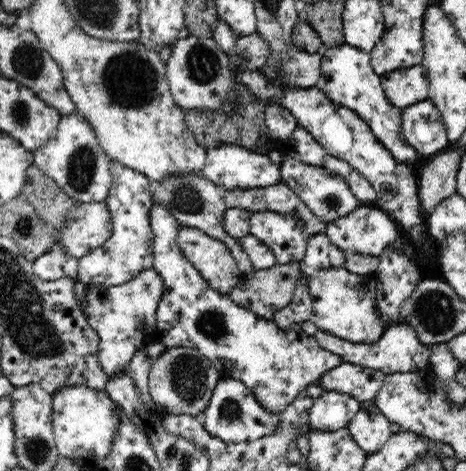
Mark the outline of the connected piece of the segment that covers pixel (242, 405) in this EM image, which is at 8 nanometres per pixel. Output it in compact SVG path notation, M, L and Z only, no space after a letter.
M222 377L214 394L208 402L208 408L204 410L205 422L202 427L214 437L218 437L226 442L250 442L264 436L272 436L280 426L280 415L266 411L256 395L248 390L244 382L234 378Z

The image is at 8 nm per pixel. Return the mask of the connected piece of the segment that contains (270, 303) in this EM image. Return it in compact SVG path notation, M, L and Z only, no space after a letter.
M290 262L289 264L279 264L268 269L254 270L247 274L246 278L228 294L229 298L237 305L250 312L256 313L263 319L272 319L274 314L292 302L295 288L298 288L298 279L302 278L303 268L301 263Z

